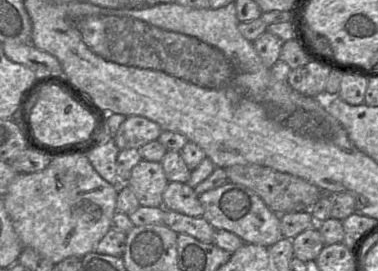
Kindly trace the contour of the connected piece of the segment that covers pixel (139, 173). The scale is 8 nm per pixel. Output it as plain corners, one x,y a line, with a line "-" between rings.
141,160
132,169
126,184
132,189
140,206
162,207
163,193
168,183
160,162

